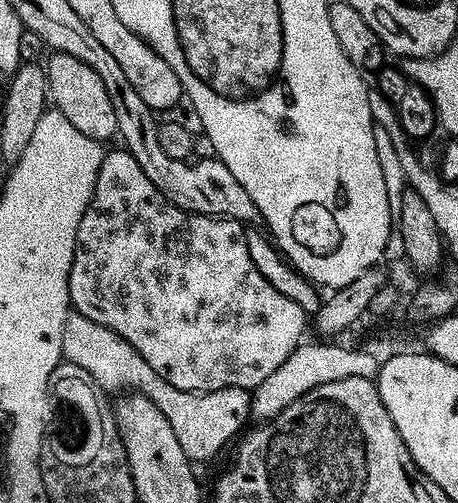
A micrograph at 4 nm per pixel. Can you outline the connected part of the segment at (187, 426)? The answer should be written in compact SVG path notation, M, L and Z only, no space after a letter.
M76 312L68 316L63 328L62 360L81 367L81 371L89 371L92 382L100 390L108 389L115 394L134 391L148 397L161 411L161 415L169 419L173 435L177 435L177 443L181 443L181 451L185 451L193 463L207 461L214 453L221 452L233 437L240 436L243 424L251 417L251 393L248 390L225 387L212 393L181 391L173 387L173 383L165 383L165 379L161 379L161 375L157 375L157 371L153 371L153 367L141 359L139 352L128 341L121 339L121 335Z

